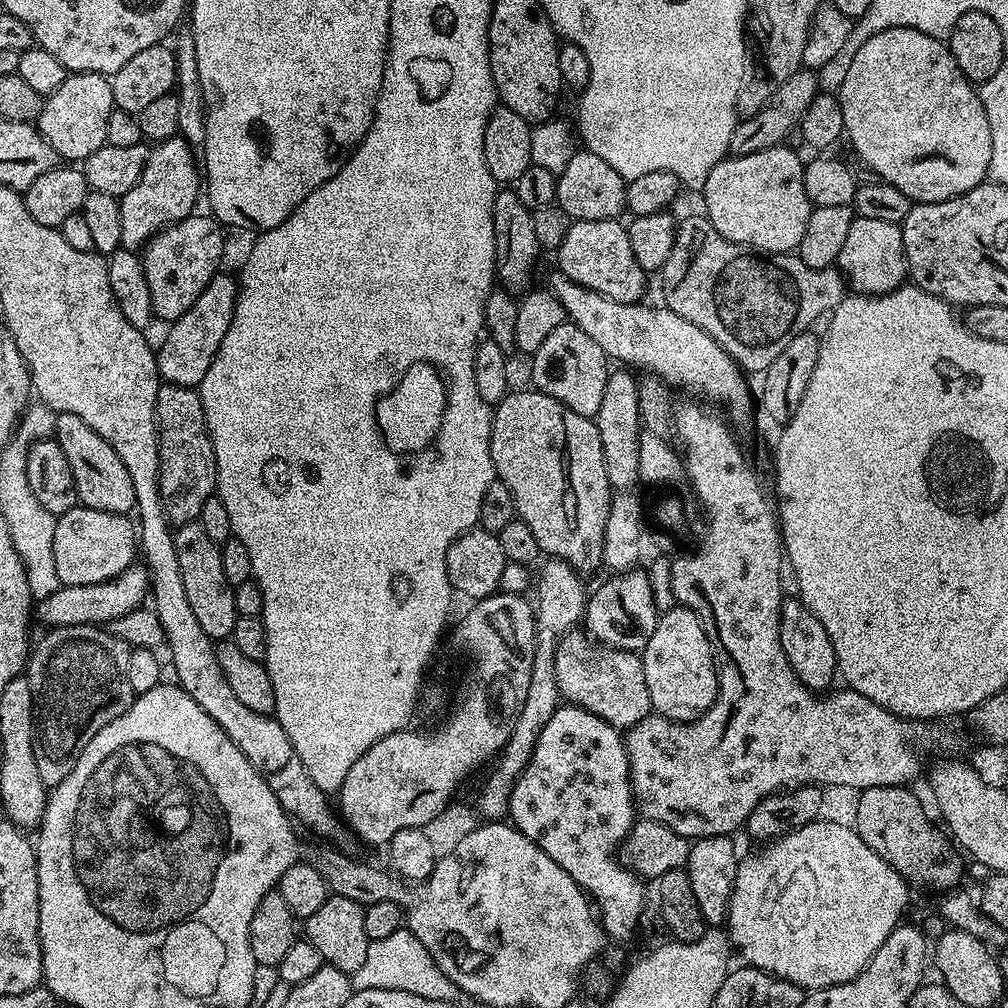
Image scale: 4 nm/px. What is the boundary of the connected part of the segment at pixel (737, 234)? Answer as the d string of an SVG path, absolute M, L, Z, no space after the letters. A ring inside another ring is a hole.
M777 146L720 160L702 189L703 211L714 230L722 238L758 252L795 253L814 207L806 194L805 161L798 157L795 151Z

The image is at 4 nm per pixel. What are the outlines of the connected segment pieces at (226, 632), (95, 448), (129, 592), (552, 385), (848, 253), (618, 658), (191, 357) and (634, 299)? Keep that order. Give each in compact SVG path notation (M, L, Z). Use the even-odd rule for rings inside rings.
M198 522L182 524L174 532L174 550L178 554L178 570L182 570L182 586L186 586L186 602L190 602L202 630L214 642L229 639L236 621L234 585L226 582L222 571L220 544L206 534Z
M57 412L55 417L54 438L58 446L62 446L66 462L70 462L77 501L85 508L113 512L119 516L131 513L136 506L134 482L130 482L130 470L126 470L122 458L114 454L114 446L110 446L102 434L90 430L90 426L86 426L78 414Z
M134 562L122 574L112 580L98 582L90 586L60 587L57 592L50 594L50 598L35 601L34 616L40 619L45 629L74 626L75 624L107 625L109 620L117 620L122 614L130 614L141 607L150 596L150 577L148 569L143 563Z
M565 322L538 346L538 350L531 353L532 380L537 389L550 398L558 398L574 414L582 414L595 418L598 406L602 406L602 390L606 390L608 373L610 371L610 357L586 334L578 325Z
M856 216L850 226L850 234L842 246L838 268L847 287L861 296L881 296L899 288L909 279L901 225Z
M573 630L560 637L554 658L554 674L560 695L569 705L598 714L598 718L617 730L633 728L652 712L644 661L635 651L610 648L583 631Z
M218 274L198 294L194 306L186 310L177 320L171 321L168 333L164 336L160 348L155 349L156 368L160 379L166 384L177 384L183 388L196 388L202 378L206 378L206 370L210 370L210 362L218 354L218 346L222 346L222 338L226 338L226 330L230 330L230 322L234 318L238 280L235 275Z
M619 219L575 221L555 256L560 263L559 271L567 280L578 282L606 298L614 298L623 304L634 304L645 299L646 273L634 259L627 227L620 223Z

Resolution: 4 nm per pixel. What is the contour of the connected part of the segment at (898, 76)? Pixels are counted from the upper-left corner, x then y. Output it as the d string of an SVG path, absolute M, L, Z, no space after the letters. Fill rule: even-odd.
M887 28L874 34L874 38L870 38L870 42L862 42L862 46L858 46L858 50L850 62L850 70L846 70L846 82L842 82L842 86L838 89L846 140L852 143L852 148L860 155L861 162L885 184L898 186L898 190L902 190L902 194L906 194L918 204L937 204L943 200L966 194L985 183L990 166L990 146L992 145L990 122L986 118L986 110L980 101L979 91L974 87L973 81L968 80L966 74L962 74L947 43L943 39L935 40L932 35L931 31L919 32L913 28Z

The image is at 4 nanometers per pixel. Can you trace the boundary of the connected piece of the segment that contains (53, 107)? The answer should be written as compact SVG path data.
M74 72L45 99L38 129L61 161L83 162L106 143L106 118L110 118L113 107L109 77L93 72Z

